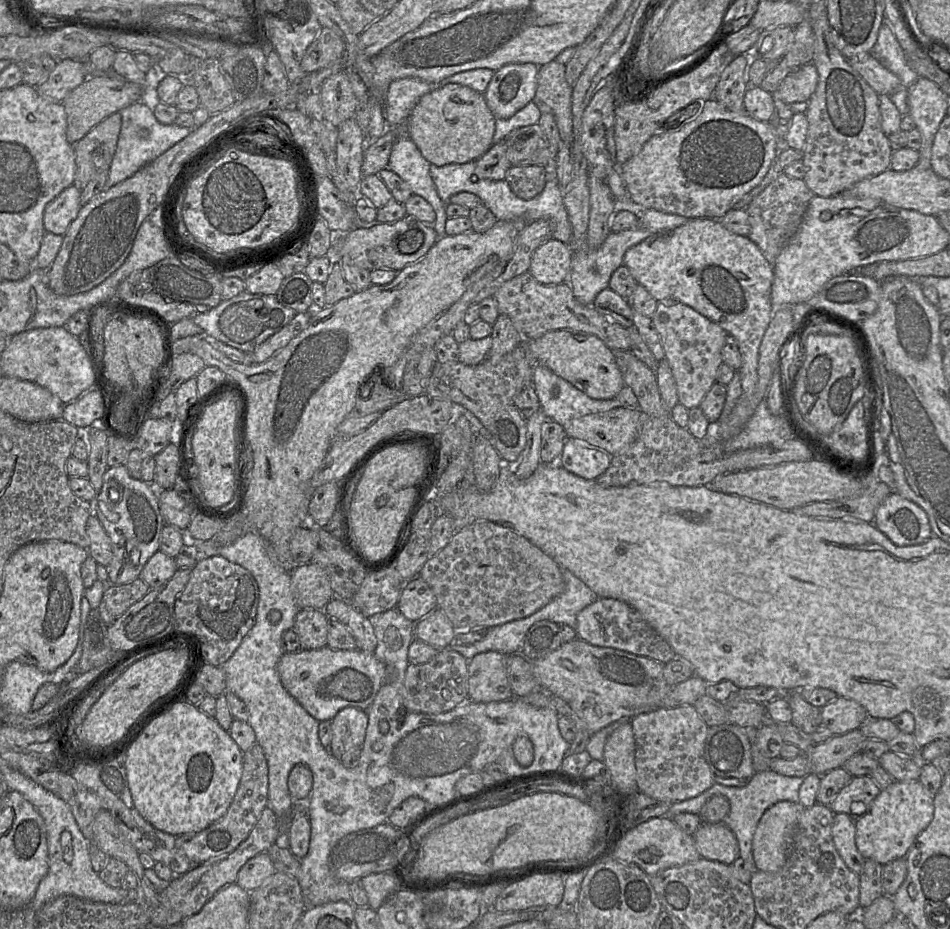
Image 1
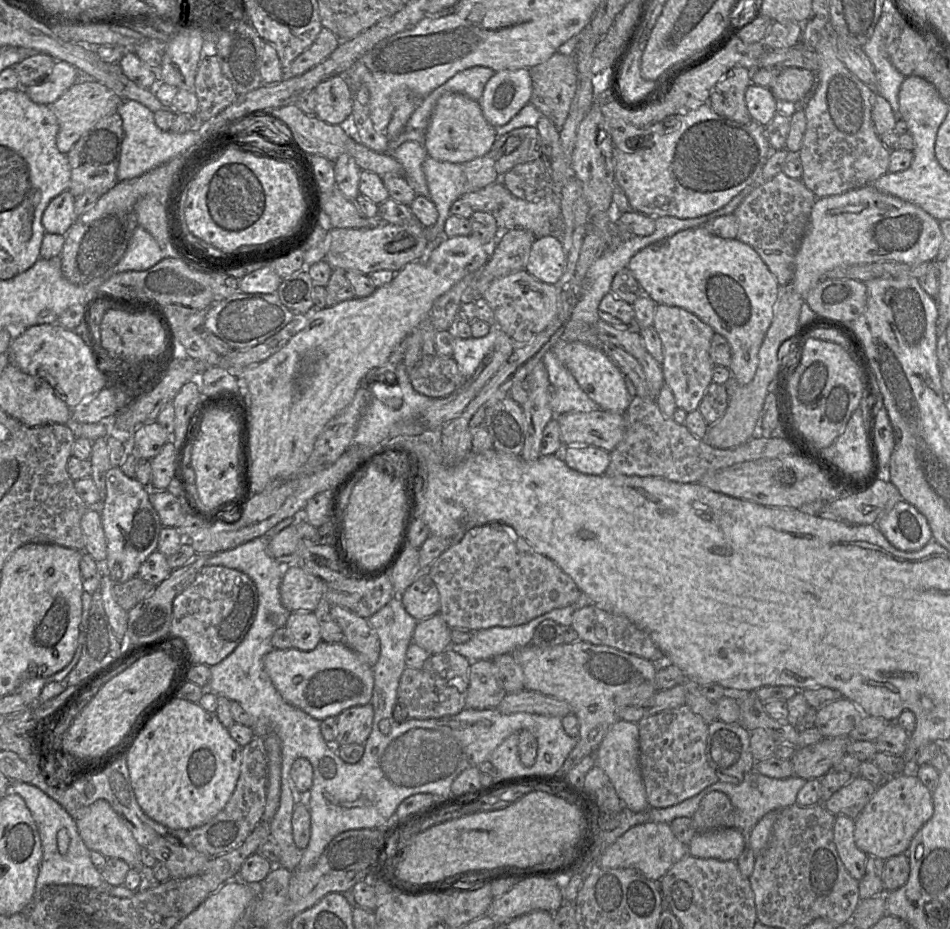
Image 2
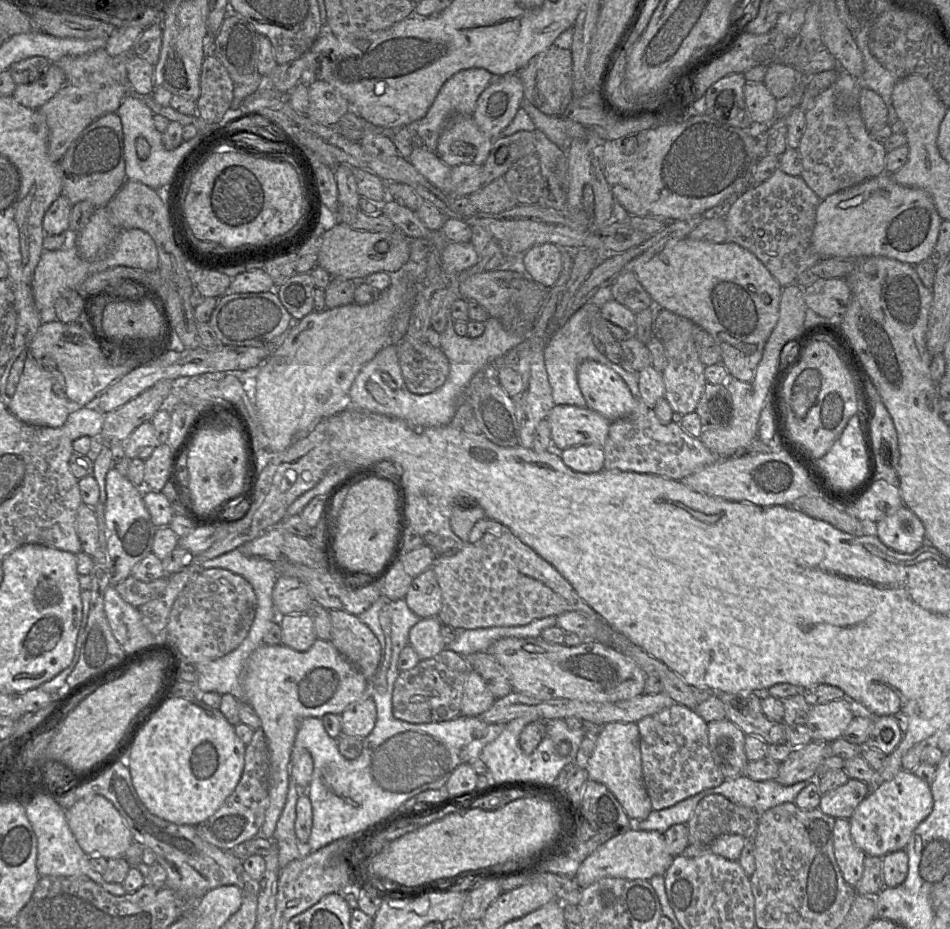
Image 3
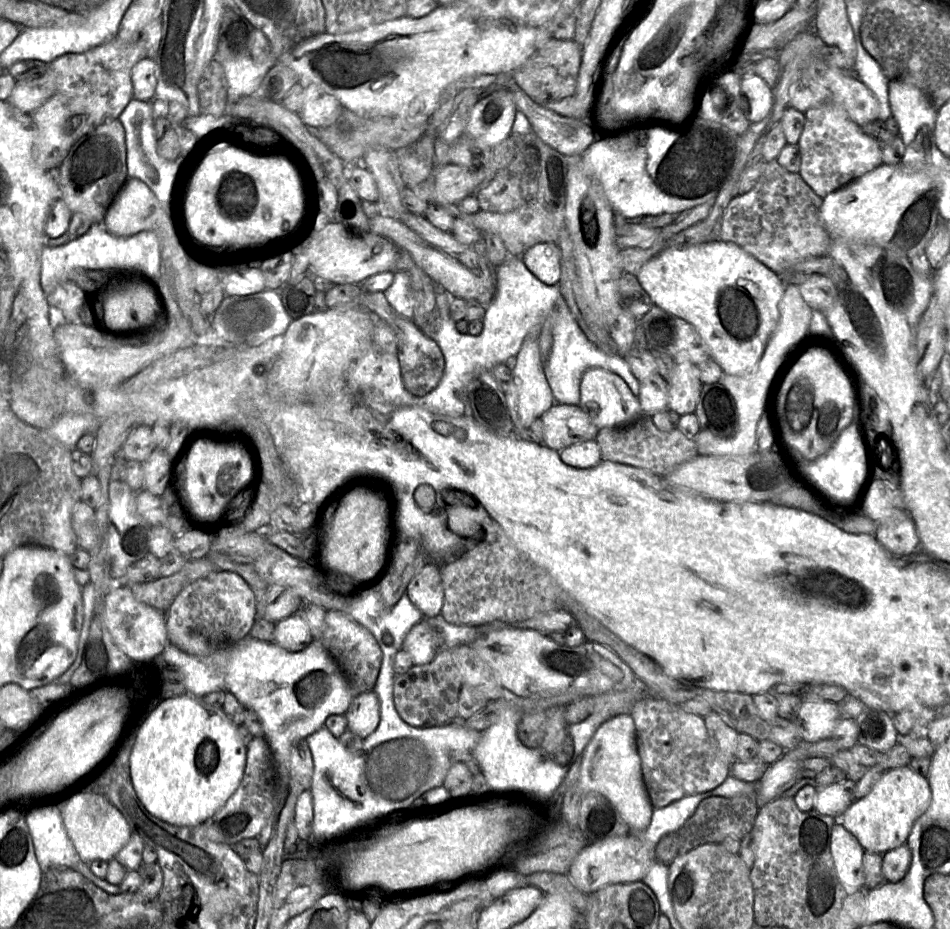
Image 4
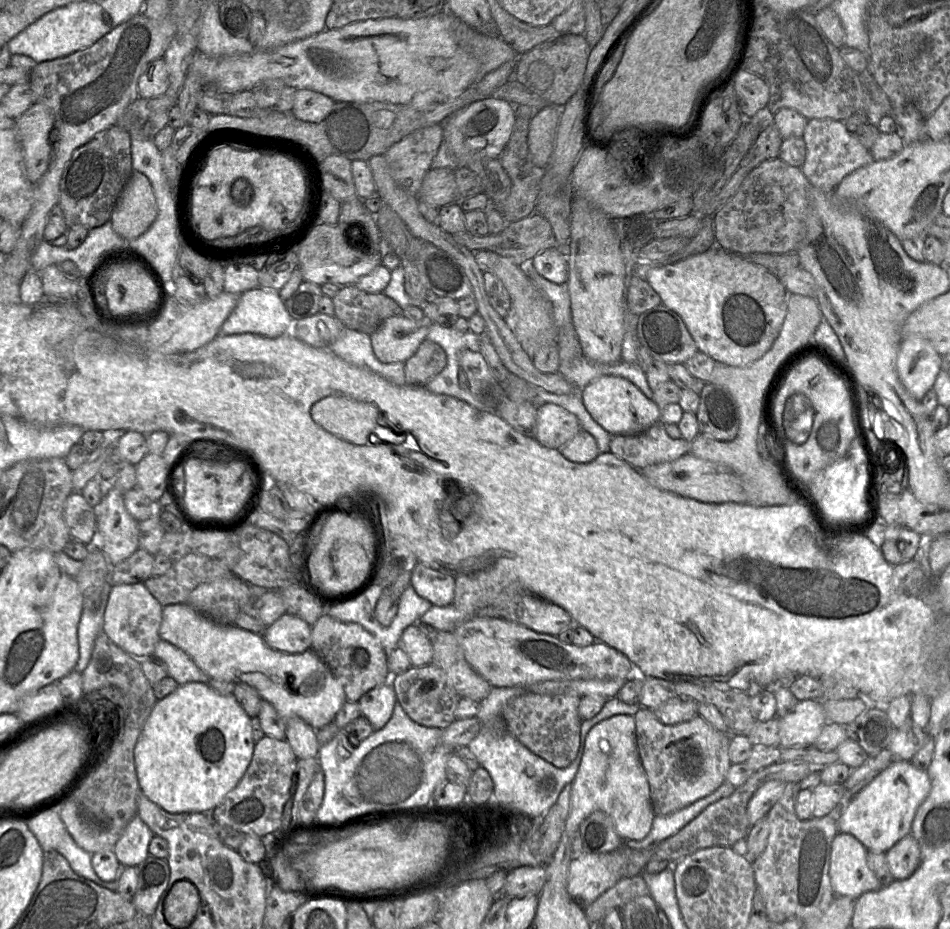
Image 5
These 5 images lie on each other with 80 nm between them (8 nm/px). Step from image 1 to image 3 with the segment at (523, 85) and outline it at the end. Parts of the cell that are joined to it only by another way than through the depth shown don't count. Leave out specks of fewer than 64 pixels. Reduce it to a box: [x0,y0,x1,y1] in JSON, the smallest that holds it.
[473,73,524,139]

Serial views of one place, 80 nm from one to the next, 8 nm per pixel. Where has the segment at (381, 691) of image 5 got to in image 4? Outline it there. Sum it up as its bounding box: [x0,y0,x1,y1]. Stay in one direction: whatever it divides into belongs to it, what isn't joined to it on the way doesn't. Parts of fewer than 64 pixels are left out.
[345,690,380,739]

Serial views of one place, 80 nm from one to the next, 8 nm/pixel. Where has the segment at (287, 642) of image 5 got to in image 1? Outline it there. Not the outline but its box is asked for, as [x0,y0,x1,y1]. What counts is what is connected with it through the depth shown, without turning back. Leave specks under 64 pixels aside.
[293,609,328,650]

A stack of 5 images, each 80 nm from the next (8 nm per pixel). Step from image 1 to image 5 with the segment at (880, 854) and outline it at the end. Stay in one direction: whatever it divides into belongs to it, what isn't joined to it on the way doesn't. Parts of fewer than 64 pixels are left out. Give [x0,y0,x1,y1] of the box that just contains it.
[837,760,930,853]

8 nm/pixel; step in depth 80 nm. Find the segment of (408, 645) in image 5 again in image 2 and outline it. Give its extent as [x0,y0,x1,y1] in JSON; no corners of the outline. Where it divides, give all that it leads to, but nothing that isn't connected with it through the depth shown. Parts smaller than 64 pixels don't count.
[412,613,452,656]

